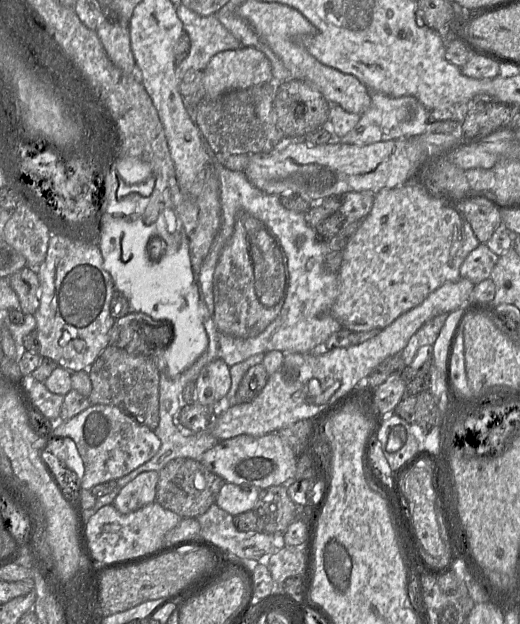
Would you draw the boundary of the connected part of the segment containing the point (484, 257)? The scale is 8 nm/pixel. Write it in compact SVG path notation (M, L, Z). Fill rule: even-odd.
M480 243L464 260L460 268L460 275L471 280L474 284L479 284L491 277L498 260L497 254L486 244Z

